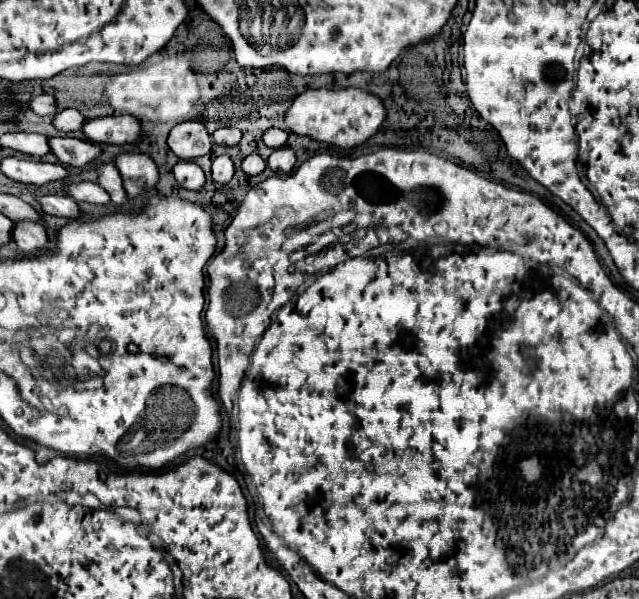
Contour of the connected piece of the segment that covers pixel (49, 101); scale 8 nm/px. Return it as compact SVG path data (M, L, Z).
M40 94L40 96L34 96L28 100L28 106L40 114L40 116L48 116L48 114L54 114L56 112L56 100L54 96L50 94Z

